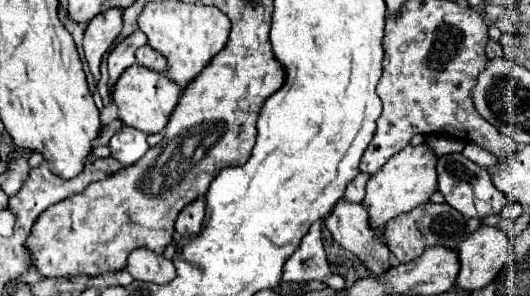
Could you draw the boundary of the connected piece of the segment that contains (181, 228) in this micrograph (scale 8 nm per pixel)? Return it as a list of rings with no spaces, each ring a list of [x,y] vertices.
[[[203,198],[187,204],[187,208],[179,214],[179,218],[175,222],[175,236],[181,238],[199,234],[201,226],[203,226],[203,216],[205,216],[205,200]]]

